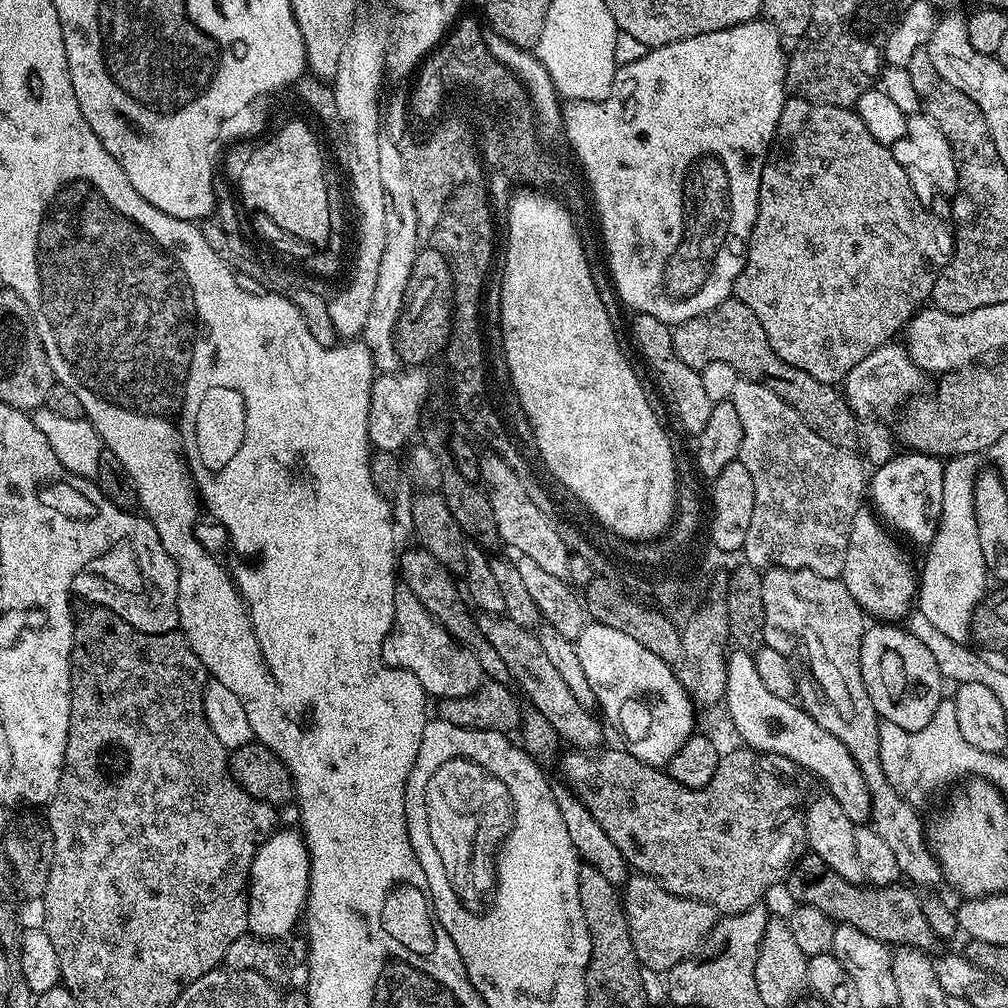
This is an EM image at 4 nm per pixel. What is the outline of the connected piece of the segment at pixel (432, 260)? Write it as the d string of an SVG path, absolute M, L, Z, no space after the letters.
M434 246L417 251L410 282L406 286L404 309L396 327L398 358L404 366L424 366L427 360L441 355L452 333L452 307L449 305L449 281L452 279L448 259Z

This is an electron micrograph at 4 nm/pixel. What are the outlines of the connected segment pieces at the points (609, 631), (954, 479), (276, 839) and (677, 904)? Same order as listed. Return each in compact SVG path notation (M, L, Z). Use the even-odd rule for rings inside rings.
M589 622L574 643L578 659L582 661L582 670L590 681L590 690L594 690L599 711L604 711L603 719L608 719L624 735L628 743L625 744L627 752L647 764L667 765L668 760L674 758L680 747L693 736L692 719L697 711L688 691L680 684L673 665L658 658L658 654L650 654L642 642L630 638L630 634L622 634L622 630L614 630L614 626Z
M980 452L949 457L945 461L942 482L942 514L939 530L928 545L926 562L920 570L918 596L924 599L921 612L930 622L941 619L949 627L961 626L964 632L972 626L973 614L984 599L988 586L987 568L979 541L977 518L974 514L974 492L976 473L986 460Z
M281 827L261 842L254 854L254 862L248 875L248 932L264 940L279 941L296 923L301 923L308 903L308 879L310 878L310 858L308 847L304 845L303 835L299 831Z
M629 875L622 888L622 899L630 938L634 942L634 954L641 969L649 973L667 974L674 966L678 966L678 962L695 957L698 952L696 947L704 939L707 941L716 927L718 913L713 904L675 896L651 876Z

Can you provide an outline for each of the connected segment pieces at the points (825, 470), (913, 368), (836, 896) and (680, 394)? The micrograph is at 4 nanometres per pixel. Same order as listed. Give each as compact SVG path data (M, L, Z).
M741 378L734 385L732 405L742 421L742 446L738 459L750 470L754 478L754 514L750 517L750 530L742 556L759 570L789 568L810 570L822 578L840 578L844 575L846 550L854 514L866 500L866 464L855 451L839 448L819 436L774 390L765 384Z
M896 343L883 344L878 346L878 350L866 354L866 358L862 358L862 362L858 362L858 366L854 366L854 370L850 370L848 377L842 382L842 395L848 401L850 410L860 419L858 436L862 441L862 448L864 444L863 459L872 466L885 464L894 455L893 429L879 424L876 420L890 415L899 404L907 405L926 380L925 373L921 372L920 367L910 358L907 347L903 343Z
M805 854L792 865L786 877L787 884L797 905L814 906L814 910L822 910L822 914L837 924L854 926L854 930L862 930L862 934L870 934L870 938L878 938L878 942L889 946L915 946L929 954L941 947L940 937L930 930L930 922L926 920L924 901L911 892L911 887L878 888L846 882L842 874L834 874L834 870L814 854Z
M641 312L635 313L631 318L633 320L630 320L630 333L635 351L656 380L657 390L667 404L667 411L672 416L676 415L677 422L689 432L689 437L700 436L710 418L713 402L706 395L699 371L682 362L682 358L678 358L678 354L674 352L672 328L666 322L654 318L654 314Z

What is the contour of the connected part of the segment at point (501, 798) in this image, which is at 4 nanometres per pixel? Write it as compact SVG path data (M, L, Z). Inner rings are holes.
M444 756L428 773L426 782L426 803L420 804L424 808L424 832L428 832L428 840L432 840L432 852L436 852L436 860L440 860L440 872L444 872L444 880L448 880L448 888L452 888L452 896L456 896L456 904L468 912L468 916L476 916L476 920L484 920L484 916L492 916L496 912L496 900L500 900L500 860L504 860L504 848L508 848L508 840L512 840L512 832L516 832L516 820L520 820L520 808L516 808L516 796L512 796L512 788L488 768L488 764L480 764L480 760L472 760L472 756Z

